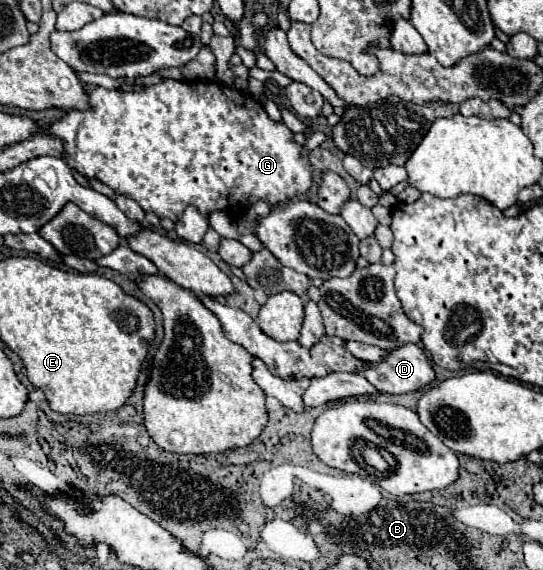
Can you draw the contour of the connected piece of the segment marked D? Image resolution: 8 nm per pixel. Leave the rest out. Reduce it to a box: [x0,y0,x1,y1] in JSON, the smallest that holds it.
[358,344,434,394]

